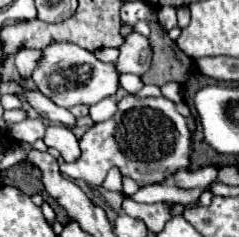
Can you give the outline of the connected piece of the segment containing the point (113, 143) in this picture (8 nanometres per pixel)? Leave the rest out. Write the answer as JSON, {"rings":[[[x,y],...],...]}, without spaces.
{"rings":[[[126,94],[118,102],[112,118],[94,124],[80,138],[82,156],[72,164],[62,164],[60,170],[68,178],[80,178],[90,186],[100,186],[110,168],[118,168],[122,176],[136,180],[140,186],[160,184],[178,170],[190,170],[190,128],[186,118],[176,110],[176,104],[164,96],[138,98]]]}

